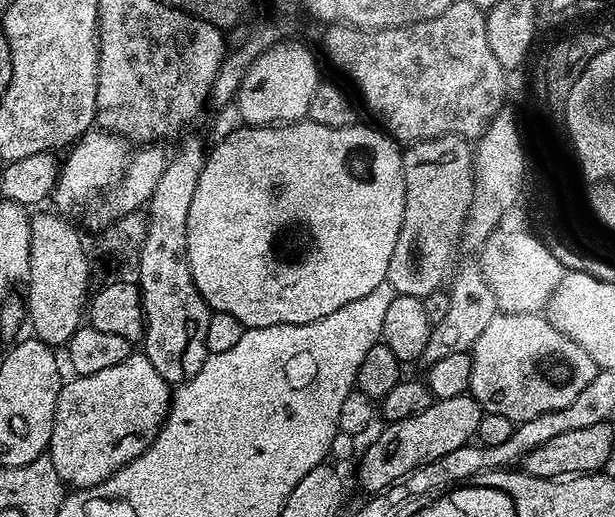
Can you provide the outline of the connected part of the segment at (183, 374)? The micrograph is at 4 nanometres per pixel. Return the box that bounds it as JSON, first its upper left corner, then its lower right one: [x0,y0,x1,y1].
[138,147,213,385]

